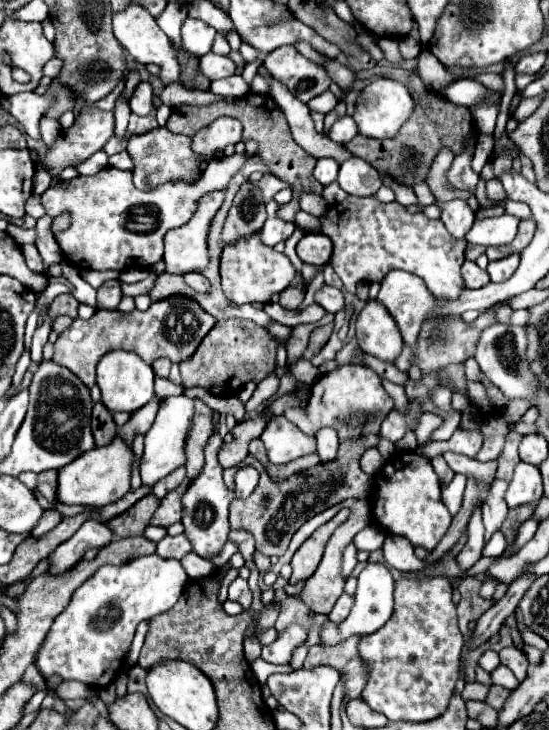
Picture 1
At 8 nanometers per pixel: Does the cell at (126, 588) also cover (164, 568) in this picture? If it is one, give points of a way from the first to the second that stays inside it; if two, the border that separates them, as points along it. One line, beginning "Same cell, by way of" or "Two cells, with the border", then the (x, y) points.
Same cell, by way of (155, 583)

